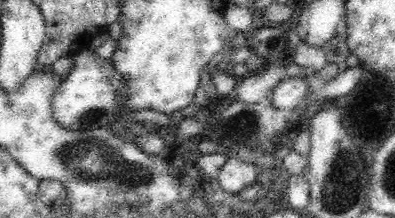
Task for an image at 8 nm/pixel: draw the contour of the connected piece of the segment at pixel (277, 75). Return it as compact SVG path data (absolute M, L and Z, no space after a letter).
M274 63L262 73L248 75L246 79L239 79L237 87L238 99L244 103L258 103L262 99L271 97L274 87L278 87L284 73L286 73L286 67Z

